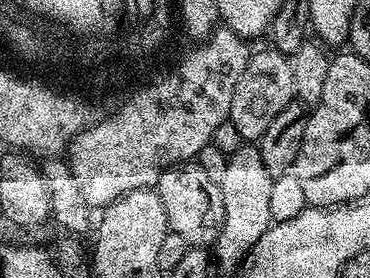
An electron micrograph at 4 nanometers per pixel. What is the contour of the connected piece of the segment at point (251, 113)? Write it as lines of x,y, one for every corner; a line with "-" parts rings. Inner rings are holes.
270,47
256,48
251,54
249,63
245,63
245,71
241,71
233,87
233,103
229,119
233,127
237,127
244,142
258,143
265,135
265,130
269,128
269,123
273,123
273,119
277,119
277,115
281,115
281,111
285,111
285,107
292,104
294,97
293,71
288,54
279,53

